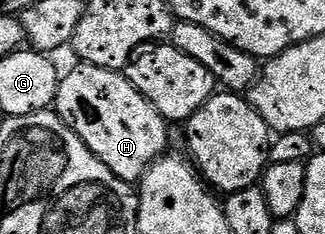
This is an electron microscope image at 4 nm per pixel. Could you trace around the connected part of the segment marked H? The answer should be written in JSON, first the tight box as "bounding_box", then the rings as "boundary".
{"bounding_box":[54,64,169,183],"boundary":[[[76,64],[60,79],[54,110],[123,182],[139,183],[148,167],[167,151],[169,123],[119,70]]]}

